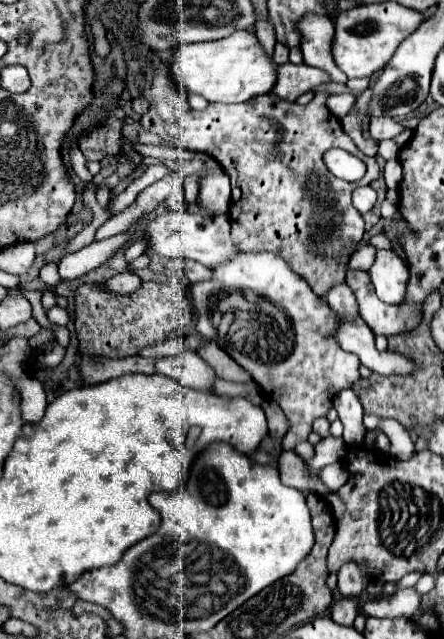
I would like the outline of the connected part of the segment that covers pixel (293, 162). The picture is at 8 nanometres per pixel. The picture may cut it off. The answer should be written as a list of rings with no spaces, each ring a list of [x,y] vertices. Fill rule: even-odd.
[[[319,91],[309,105],[291,103],[269,93],[235,105],[209,103],[205,111],[191,109],[183,119],[173,123],[171,143],[157,135],[157,121],[167,123],[151,105],[139,121],[126,117],[122,133],[141,144],[181,147],[206,153],[219,161],[231,177],[233,187],[229,219],[235,245],[243,253],[271,251],[279,255],[321,297],[321,259],[327,257],[327,249],[349,249],[353,243],[339,241],[361,241],[363,237],[363,217],[351,205],[351,193],[359,185],[369,185],[373,175],[379,175],[375,157],[363,155],[345,135],[339,119],[327,109],[329,95],[327,91]],[[145,115],[147,127],[143,125]],[[333,147],[349,151],[367,165],[361,181],[349,183],[329,173],[323,163],[323,153]]]

